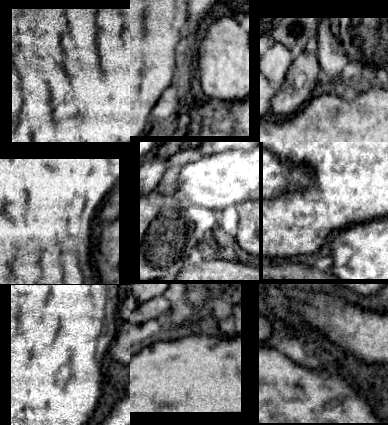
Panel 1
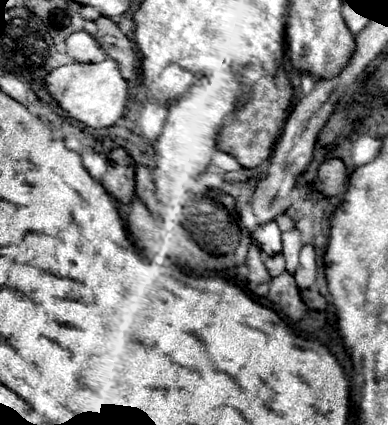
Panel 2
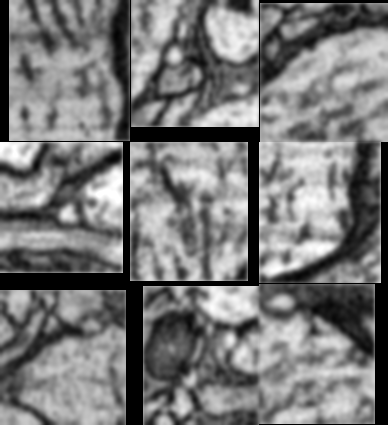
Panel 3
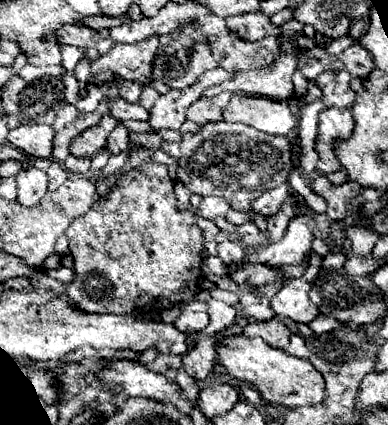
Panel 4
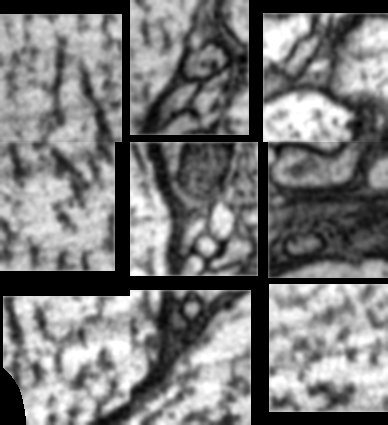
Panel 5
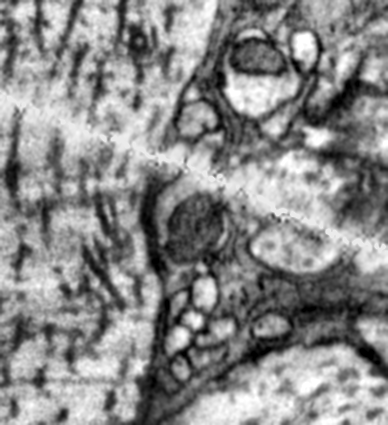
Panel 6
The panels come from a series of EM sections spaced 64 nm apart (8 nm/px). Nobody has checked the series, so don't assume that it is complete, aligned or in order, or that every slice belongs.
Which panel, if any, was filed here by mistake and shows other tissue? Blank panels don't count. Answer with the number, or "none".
4

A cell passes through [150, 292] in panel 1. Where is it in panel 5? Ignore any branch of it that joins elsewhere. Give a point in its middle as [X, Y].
[223, 219]

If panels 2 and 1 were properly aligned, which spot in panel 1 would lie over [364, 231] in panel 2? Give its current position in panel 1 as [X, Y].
[198, 366]

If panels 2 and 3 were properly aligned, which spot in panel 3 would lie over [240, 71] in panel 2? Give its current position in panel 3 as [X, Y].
[38, 148]

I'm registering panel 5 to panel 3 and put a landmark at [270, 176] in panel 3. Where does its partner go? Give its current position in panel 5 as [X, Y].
[79, 325]

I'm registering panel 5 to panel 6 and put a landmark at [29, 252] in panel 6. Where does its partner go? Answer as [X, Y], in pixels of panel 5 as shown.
[29, 196]

